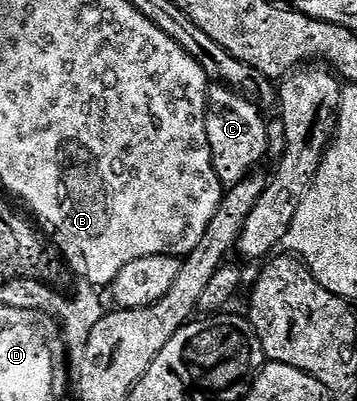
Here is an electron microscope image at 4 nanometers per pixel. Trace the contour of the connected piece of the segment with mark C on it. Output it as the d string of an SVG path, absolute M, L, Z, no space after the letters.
M219 84L209 85L206 136L210 140L212 167L225 187L233 186L257 169L268 152L268 123L265 115L237 91Z

